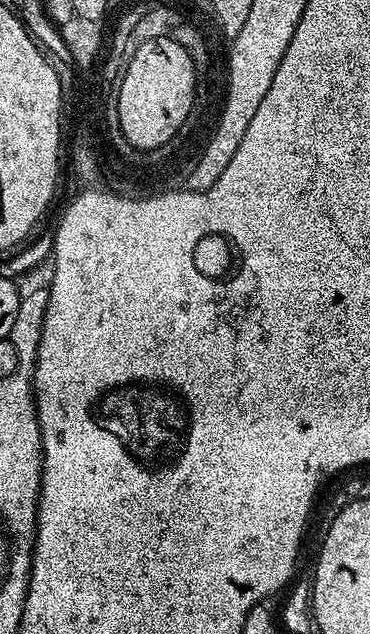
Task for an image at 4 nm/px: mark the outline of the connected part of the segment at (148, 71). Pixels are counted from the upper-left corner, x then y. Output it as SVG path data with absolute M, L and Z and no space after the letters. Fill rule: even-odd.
M171 36L143 43L126 68L118 98L119 126L134 149L158 149L180 132L192 110L198 83L193 61L183 44Z

